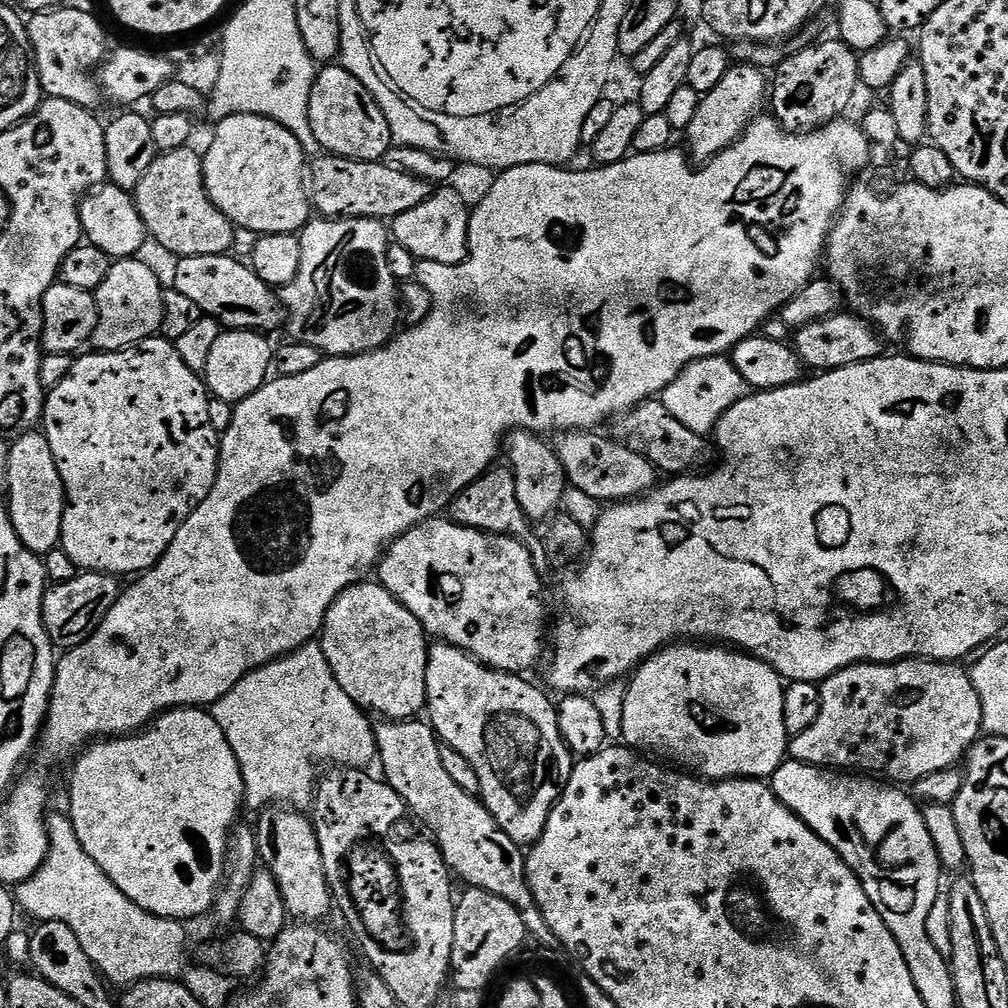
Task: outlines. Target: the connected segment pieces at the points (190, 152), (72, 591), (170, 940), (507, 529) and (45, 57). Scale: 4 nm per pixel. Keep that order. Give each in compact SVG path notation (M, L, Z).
M189 146L157 155L134 193L138 214L146 222L149 237L166 251L173 252L173 257L223 256L232 251L236 228L214 206L204 185L204 161L194 149Z
M81 571L70 582L52 584L44 593L42 618L53 645L57 649L67 650L77 648L89 640L120 597L121 591L121 581L115 576L106 576L103 572Z
M54 812L46 820L48 853L44 865L30 879L15 885L14 895L19 911L29 912L36 922L62 922L78 947L86 950L86 958L90 958L97 972L113 985L116 983L120 984L119 986L127 986L150 978L166 980L179 977L179 972L184 968L184 959L188 956L188 932L184 929L187 927L181 921L155 916L152 912L142 910L142 906L130 902L130 898L126 898L126 894L122 894L122 890L118 890L118 886L110 882L102 866L98 866L98 862L94 862L94 858L86 854L82 842L78 842L71 815L64 813L63 816L60 812Z
M492 468L485 472L472 484L468 484L449 504L448 514L453 523L466 525L467 528L480 532L496 533L499 536L510 536L523 542L530 552L531 561L541 576L547 575L552 567L550 553L545 548L543 537L534 532L533 523L518 503L517 491L509 469Z
M61 6L51 12L35 13L26 27L43 95L95 109L95 104L102 100L102 93L94 73L106 59L103 26L80 8Z

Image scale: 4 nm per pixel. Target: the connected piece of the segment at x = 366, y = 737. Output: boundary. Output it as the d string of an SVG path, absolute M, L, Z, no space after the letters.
M316 642L304 644L297 652L247 672L242 682L230 690L230 694L211 705L210 711L218 726L222 726L222 734L226 734L230 750L234 750L234 758L238 758L244 783L244 803L249 809L263 810L269 806L311 809L318 783L316 767L319 764L364 770L371 760L373 763L377 759L373 721L368 721L371 719L364 709L354 703L342 686L338 686L330 670L330 662L326 662L326 654Z

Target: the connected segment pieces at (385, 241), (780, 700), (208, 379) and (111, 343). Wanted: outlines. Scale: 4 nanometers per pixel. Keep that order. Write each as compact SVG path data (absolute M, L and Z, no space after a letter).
M312 218L304 225L302 229L303 235L320 236L317 240L303 241L304 245L304 261L298 270L298 274L294 278L294 282L290 282L285 288L279 289L278 300L282 305L283 311L286 313L286 324L288 320L288 336L289 341L305 344L306 346L314 346L325 357L333 356L357 356L363 352L373 352L375 348L380 348L383 344L388 343L398 331L398 281L394 278L394 274L390 270L390 262L388 261L388 245L390 243L390 232L383 220L333 220L331 218Z
M677 642L665 646L660 651L655 652L653 656L649 656L639 668L631 673L626 687L628 693L626 694L626 706L622 710L622 730L620 734L623 743L633 750L639 750L644 754L651 754L656 758L663 758L665 761L673 760L673 762L668 762L706 780L767 781L780 769L780 765L784 763L788 756L790 737L786 730L786 718L782 714L786 684L776 671L756 656L750 656L746 652L733 650L728 646L709 646L704 642Z
M260 330L221 331L218 342L210 349L210 362L206 362L206 370L202 373L202 379L215 399L235 406L266 383L274 368L274 344L264 336L267 335Z
M140 258L115 261L110 274L106 274L106 282L96 289L98 322L90 341L95 351L120 352L124 348L134 348L159 333L166 288L160 285L159 274L142 261Z

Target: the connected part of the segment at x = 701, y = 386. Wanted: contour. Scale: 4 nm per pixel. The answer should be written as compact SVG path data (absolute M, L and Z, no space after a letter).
M727 355L711 356L705 360L695 360L690 366L666 386L666 390L661 392L658 399L661 404L686 426L686 430L694 430L696 435L707 437L715 433L716 424L734 406L736 402L746 395L746 385L742 374L734 370L731 359Z

